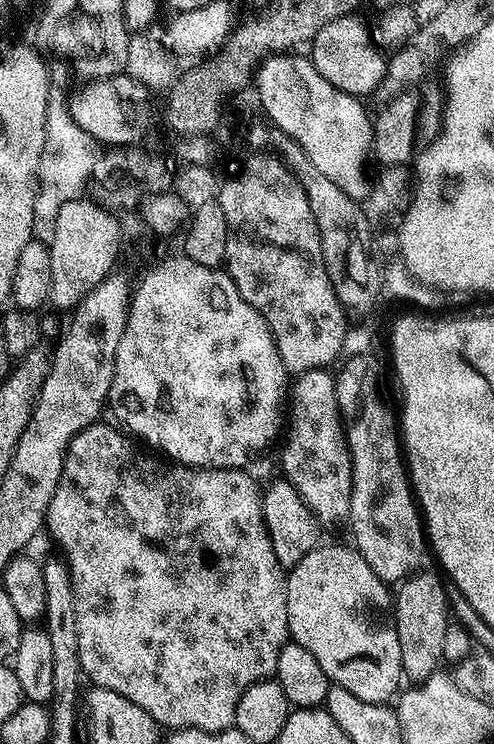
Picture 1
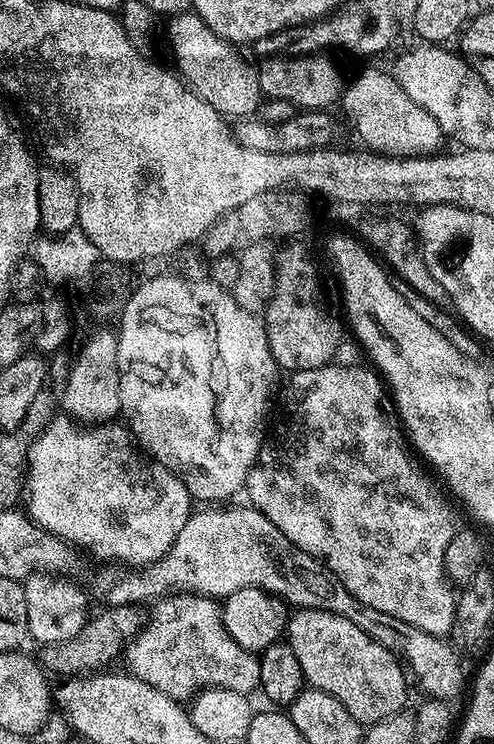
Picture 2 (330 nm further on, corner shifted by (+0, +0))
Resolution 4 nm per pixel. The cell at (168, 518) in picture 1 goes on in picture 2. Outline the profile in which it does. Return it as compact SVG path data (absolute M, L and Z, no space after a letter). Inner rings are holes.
M169 594L151 605L152 617L148 616L140 631L128 641L123 653L127 671L142 682L154 686L177 702L191 701L197 692L206 688L225 688L245 694L255 693L260 687L260 662L253 653L247 652L224 628L222 608L213 597L193 594Z

